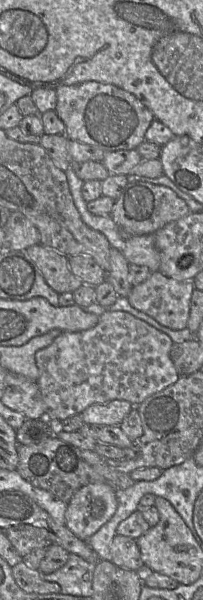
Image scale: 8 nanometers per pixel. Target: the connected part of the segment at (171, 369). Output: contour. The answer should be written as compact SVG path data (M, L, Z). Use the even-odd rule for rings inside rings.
M106 311L99 316L95 327L79 332L63 331L46 348L36 352L35 360L39 370L38 386L45 404L45 417L60 422L68 417L80 415L93 404L111 400L125 400L138 405L151 395L164 390L179 379L171 358L171 338L123 311Z

